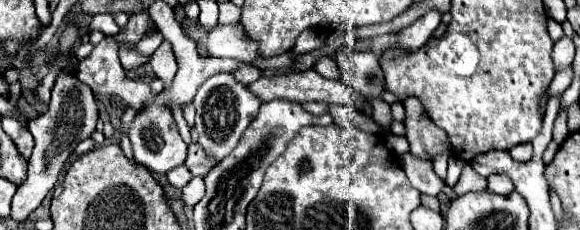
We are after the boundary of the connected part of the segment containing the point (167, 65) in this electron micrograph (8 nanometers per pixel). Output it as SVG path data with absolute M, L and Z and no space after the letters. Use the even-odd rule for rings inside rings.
M163 39L163 43L159 45L159 49L151 55L149 63L153 67L153 73L163 79L164 87L169 87L171 81L173 81L173 77L175 77L177 63L175 63L175 55L171 51L171 43L167 39Z

